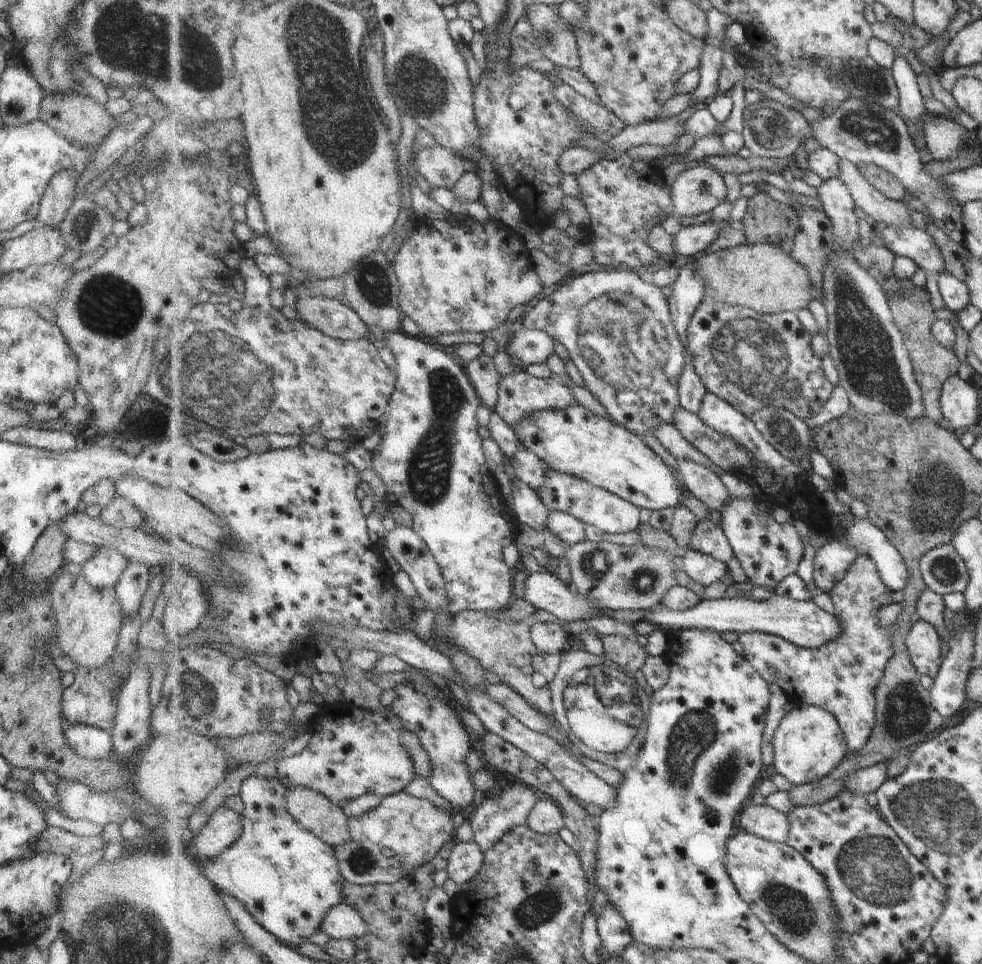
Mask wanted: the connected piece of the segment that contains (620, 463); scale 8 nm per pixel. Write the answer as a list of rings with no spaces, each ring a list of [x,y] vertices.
[[[581,404],[569,406],[565,410],[545,410],[537,412],[531,418],[521,420],[517,428],[513,429],[520,441],[520,445],[545,462],[553,470],[567,472],[581,480],[591,482],[593,486],[609,490],[612,494],[635,504],[639,509],[661,510],[669,507],[676,509],[686,497],[683,490],[686,485],[682,476],[677,476],[673,468],[658,456],[636,433],[617,426],[615,422],[595,416],[589,408]]]

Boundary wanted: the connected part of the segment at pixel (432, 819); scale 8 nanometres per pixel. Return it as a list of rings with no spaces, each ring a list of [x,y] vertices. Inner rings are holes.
[[[407,792],[383,797],[377,808],[360,818],[348,818],[351,842],[335,846],[341,876],[352,884],[396,884],[421,866],[431,863],[445,844],[454,841],[453,835],[460,816],[437,808],[429,800],[413,798]]]

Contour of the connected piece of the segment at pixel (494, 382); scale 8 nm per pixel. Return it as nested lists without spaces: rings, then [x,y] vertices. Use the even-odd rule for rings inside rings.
[[[485,354],[466,367],[469,380],[488,409],[495,409],[500,400],[500,381],[503,375],[499,376],[497,371],[493,358]]]

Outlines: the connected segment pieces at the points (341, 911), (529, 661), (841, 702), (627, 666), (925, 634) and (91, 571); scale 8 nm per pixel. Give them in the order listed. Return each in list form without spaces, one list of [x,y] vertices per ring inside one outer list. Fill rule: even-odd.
[[[346,903],[333,906],[321,924],[321,931],[331,939],[356,940],[369,932],[367,922],[361,918],[361,914],[355,908]]]
[[[541,609],[524,621],[515,622],[509,618],[499,619],[495,614],[485,612],[461,612],[453,617],[453,624],[443,630],[443,636],[451,646],[459,646],[473,658],[481,662],[481,666],[487,672],[493,672],[499,676],[505,685],[517,690],[539,712],[545,716],[554,718],[551,684],[557,678],[557,672],[561,668],[561,653],[547,654],[533,644],[531,628],[537,622],[551,622],[561,626],[573,639],[576,639],[582,630],[590,627],[590,620],[577,620],[577,622],[565,622],[551,613]]]
[[[859,556],[849,566],[849,572],[845,574],[845,578],[837,580],[837,585],[831,587],[826,593],[836,607],[835,615],[842,620],[843,632],[837,640],[833,640],[821,648],[807,649],[796,646],[781,636],[765,632],[749,632],[739,635],[738,641],[743,646],[744,658],[769,682],[770,686],[777,684],[788,696],[794,694],[801,705],[813,705],[833,714],[845,734],[845,740],[849,746],[848,756],[853,756],[855,752],[863,750],[871,739],[877,722],[876,689],[884,679],[885,668],[888,667],[889,660],[895,656],[893,640],[895,640],[895,632],[898,630],[897,623],[893,624],[891,628],[883,628],[879,622],[879,616],[877,616],[877,612],[883,606],[894,603],[891,600],[893,591],[889,590],[885,586],[885,582],[881,580],[873,560]]]
[[[608,635],[602,638],[605,657],[619,665],[621,670],[630,674],[634,674],[645,666],[647,660],[647,652],[645,648],[635,640],[634,637],[623,635]]]
[[[917,617],[906,644],[910,660],[918,674],[935,679],[944,662],[937,630],[929,622]]]
[[[97,547],[97,550],[91,554],[91,558],[81,566],[80,570],[85,582],[91,588],[103,590],[103,588],[114,588],[127,563],[119,552]]]

